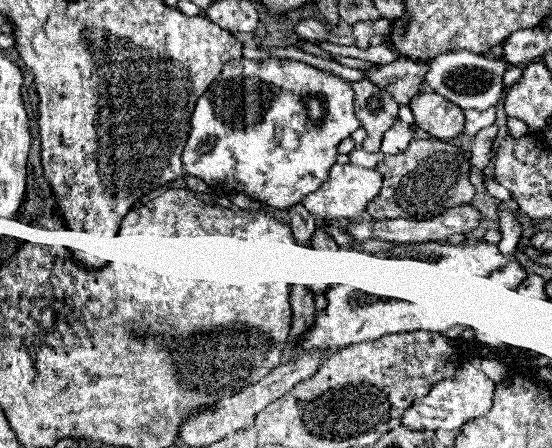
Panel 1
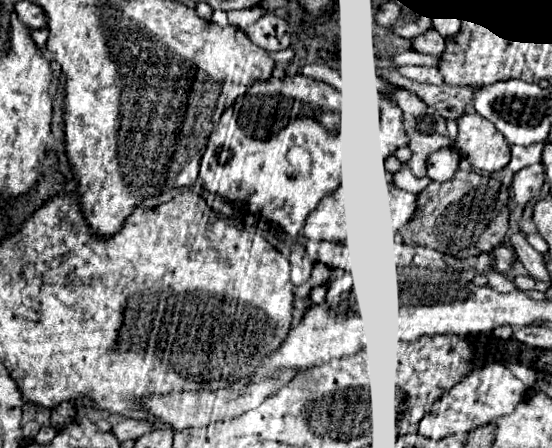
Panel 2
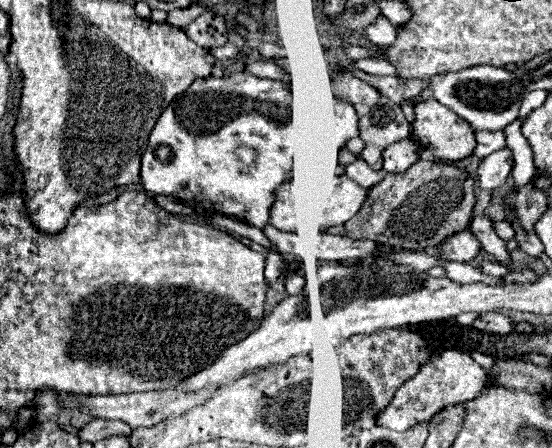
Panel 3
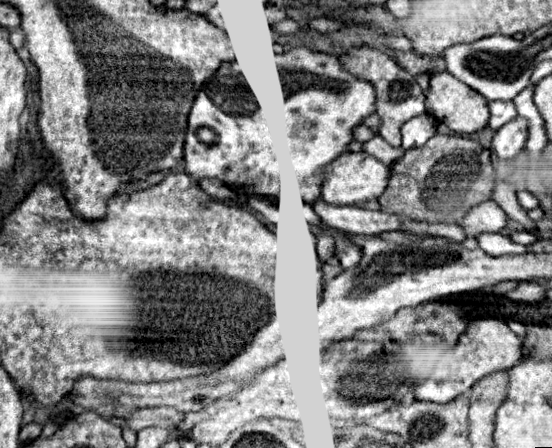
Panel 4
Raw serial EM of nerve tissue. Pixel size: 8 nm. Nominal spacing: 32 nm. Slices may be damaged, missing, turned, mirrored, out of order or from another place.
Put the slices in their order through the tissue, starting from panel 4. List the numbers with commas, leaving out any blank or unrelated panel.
4, 3, 2, 1

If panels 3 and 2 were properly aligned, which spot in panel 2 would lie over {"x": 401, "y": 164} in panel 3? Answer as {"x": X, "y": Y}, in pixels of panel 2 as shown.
{"x": 442, "y": 174}

